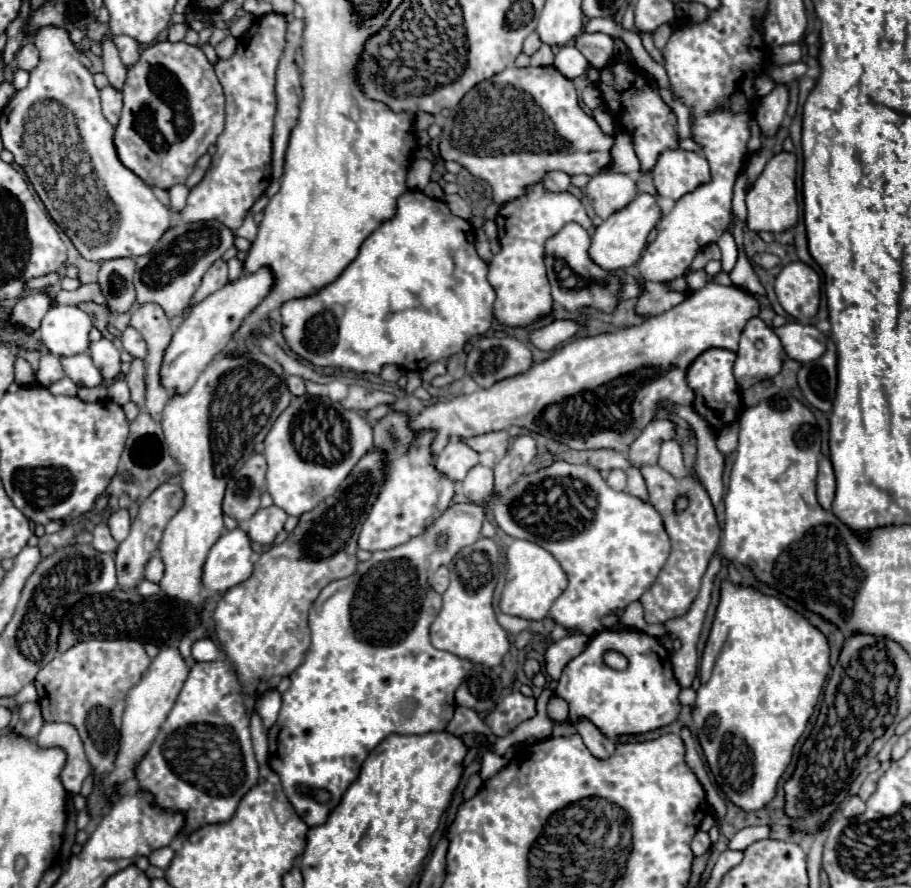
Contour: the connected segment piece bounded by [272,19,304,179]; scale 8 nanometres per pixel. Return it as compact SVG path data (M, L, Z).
M294 19L288 25L288 47L280 59L278 65L278 75L276 75L276 97L278 97L278 111L274 117L274 139L272 139L272 171L274 171L274 179L280 179L284 173L284 153L288 149L288 137L292 133L292 129L296 127L296 121L300 117L300 101L304 97L302 93L302 85L300 85L300 73L296 67L296 55L298 55L298 47L302 41L302 33L304 33L304 19Z

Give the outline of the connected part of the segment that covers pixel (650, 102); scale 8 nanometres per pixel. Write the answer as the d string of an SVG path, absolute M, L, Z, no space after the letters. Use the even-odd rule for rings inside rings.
M616 59L602 69L588 65L588 81L600 89L608 111L626 129L626 133L630 133L636 157L640 159L640 171L650 173L656 165L656 157L660 157L660 153L664 153L664 149L678 149L680 135L678 135L674 111L664 103L658 89L654 85L650 85L644 79L644 75L640 75L632 67L632 61ZM616 67L618 67L618 73L614 71Z

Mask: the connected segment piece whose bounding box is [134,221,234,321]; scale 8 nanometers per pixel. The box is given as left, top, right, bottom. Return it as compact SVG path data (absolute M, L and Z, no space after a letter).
M218 221L178 223L170 227L150 253L136 257L134 287L138 303L146 305L148 301L152 301L160 305L164 313L168 313L168 319L172 321L182 317L190 305L192 295L200 287L202 275L208 271L214 259L220 259L232 245L234 245L232 231Z

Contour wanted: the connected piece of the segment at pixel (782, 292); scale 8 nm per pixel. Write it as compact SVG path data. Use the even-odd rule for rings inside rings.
M802 261L788 263L776 277L774 291L788 315L798 321L808 321L818 313L820 277Z

